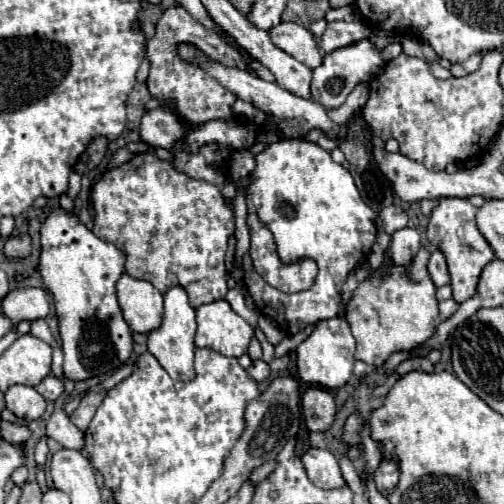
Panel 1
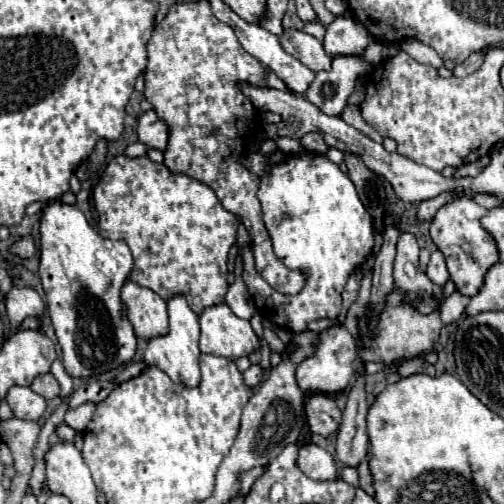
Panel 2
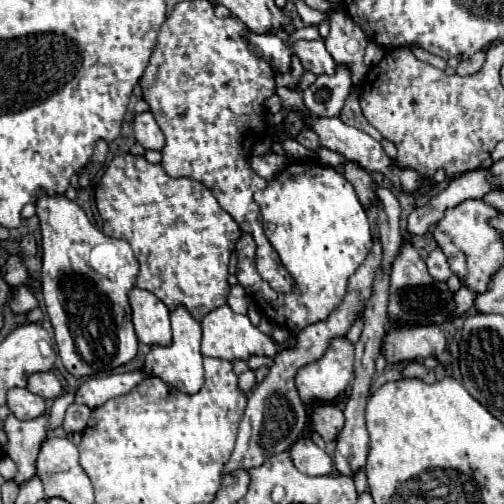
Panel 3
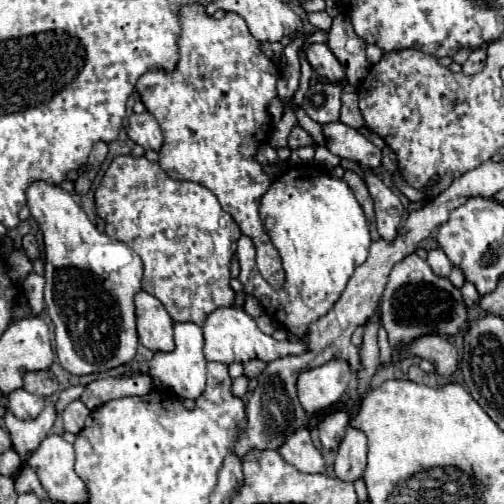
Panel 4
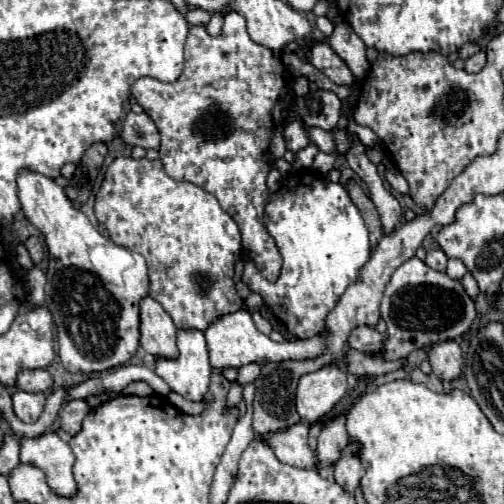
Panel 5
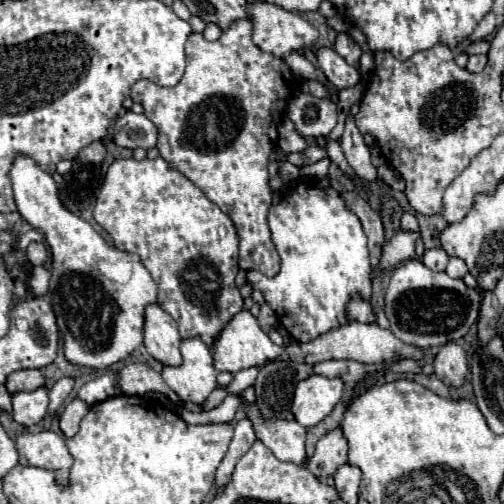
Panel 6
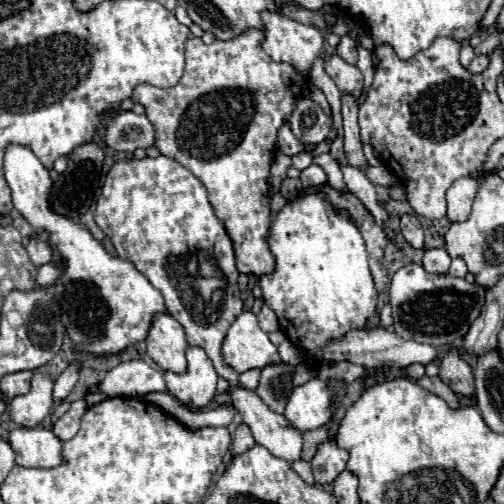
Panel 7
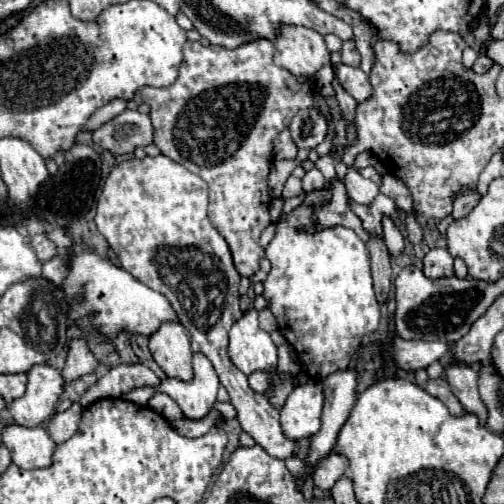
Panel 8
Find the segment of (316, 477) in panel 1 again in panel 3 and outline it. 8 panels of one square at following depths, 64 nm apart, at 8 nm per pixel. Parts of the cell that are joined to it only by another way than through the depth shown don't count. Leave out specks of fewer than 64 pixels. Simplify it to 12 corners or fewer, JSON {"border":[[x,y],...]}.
{"border":[[310,438],[296,442],[292,462],[308,476],[328,476],[332,458]]}

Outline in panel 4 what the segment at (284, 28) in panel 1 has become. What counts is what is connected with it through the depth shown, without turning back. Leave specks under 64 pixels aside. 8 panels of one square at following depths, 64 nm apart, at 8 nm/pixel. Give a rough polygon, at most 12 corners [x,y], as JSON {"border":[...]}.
{"border":[[310,44],[306,60],[328,80],[344,80],[344,68],[326,44]]}

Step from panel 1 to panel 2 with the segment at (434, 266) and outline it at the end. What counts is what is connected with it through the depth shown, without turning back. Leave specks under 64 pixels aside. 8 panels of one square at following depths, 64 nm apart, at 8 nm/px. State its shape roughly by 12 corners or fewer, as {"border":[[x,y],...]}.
{"border":[[432,252],[426,276],[438,286],[450,280],[444,254]]}

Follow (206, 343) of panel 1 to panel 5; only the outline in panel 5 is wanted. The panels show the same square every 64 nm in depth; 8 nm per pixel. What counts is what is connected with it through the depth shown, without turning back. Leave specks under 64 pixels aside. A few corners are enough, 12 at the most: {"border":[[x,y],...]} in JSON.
{"border":[[248,310],[216,318],[206,330],[210,366],[242,368],[306,360],[324,336],[274,342]]}

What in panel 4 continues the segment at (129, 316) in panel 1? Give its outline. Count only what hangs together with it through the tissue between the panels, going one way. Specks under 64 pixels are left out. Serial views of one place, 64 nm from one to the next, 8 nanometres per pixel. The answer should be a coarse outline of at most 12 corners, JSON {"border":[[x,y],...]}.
{"border":[[134,296],[138,340],[152,352],[174,348],[172,318],[158,298]]}

